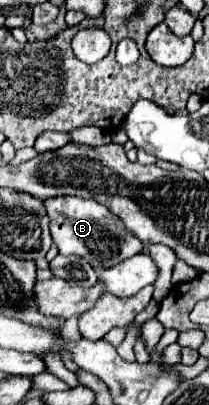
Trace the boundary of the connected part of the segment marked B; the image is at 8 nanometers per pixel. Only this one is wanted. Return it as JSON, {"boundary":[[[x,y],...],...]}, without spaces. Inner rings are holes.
{"boundary":[[[52,197],[44,201],[44,209],[50,219],[50,233],[52,233],[52,241],[58,247],[58,251],[62,255],[84,257],[86,261],[90,261],[90,265],[94,265],[96,271],[114,267],[120,261],[144,249],[144,243],[138,241],[134,235],[130,235],[130,231],[124,229],[118,217],[94,199]]]}

